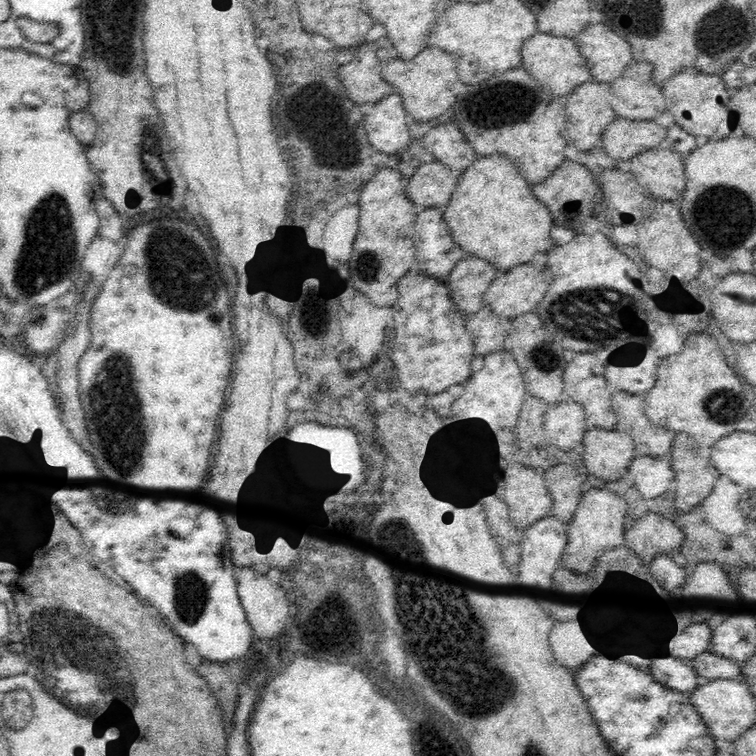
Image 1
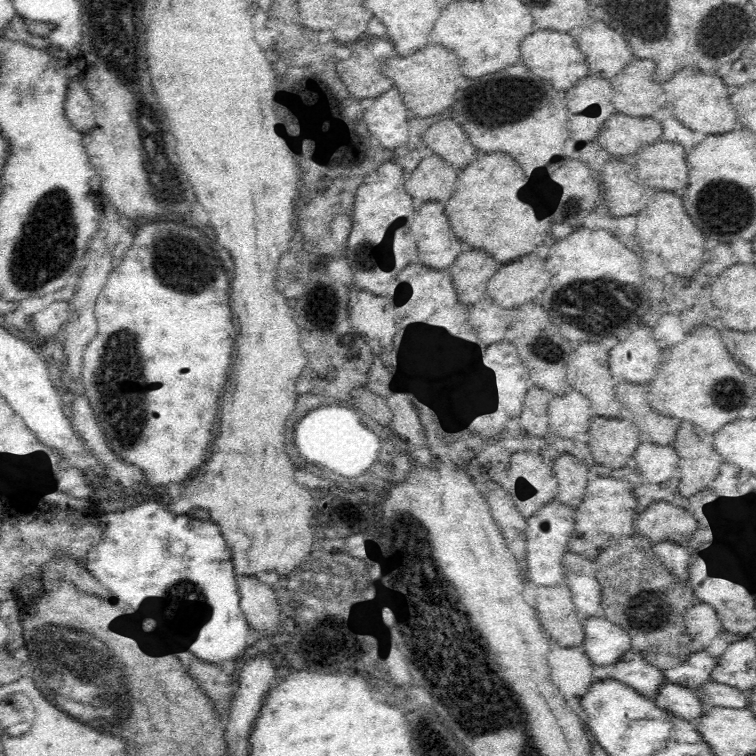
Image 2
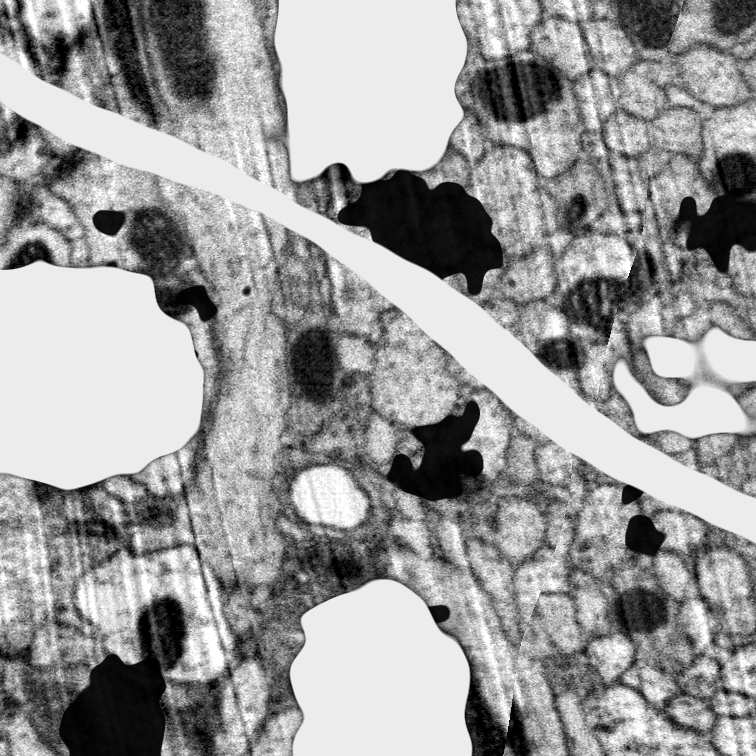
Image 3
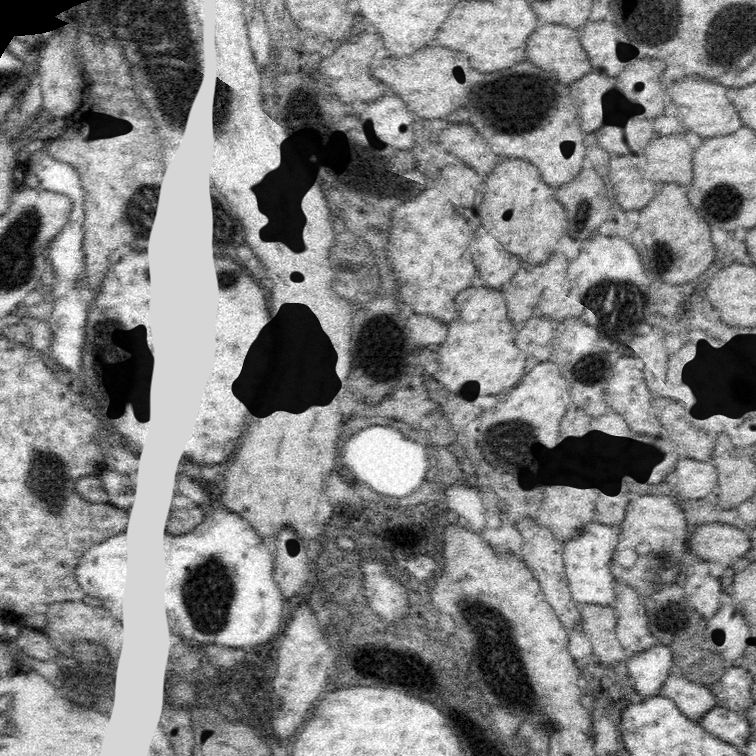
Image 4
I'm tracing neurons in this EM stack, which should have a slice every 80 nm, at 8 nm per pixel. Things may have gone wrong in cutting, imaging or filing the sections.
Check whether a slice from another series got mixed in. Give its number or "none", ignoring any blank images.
none

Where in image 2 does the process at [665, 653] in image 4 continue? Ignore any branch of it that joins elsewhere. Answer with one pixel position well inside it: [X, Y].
[606, 644]

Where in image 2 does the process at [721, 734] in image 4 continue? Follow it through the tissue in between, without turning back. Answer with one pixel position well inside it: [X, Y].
[682, 702]

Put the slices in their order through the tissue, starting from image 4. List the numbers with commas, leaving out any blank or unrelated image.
4, 3, 2, 1

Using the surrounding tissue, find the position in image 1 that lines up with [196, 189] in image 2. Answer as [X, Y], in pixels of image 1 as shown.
[194, 198]

